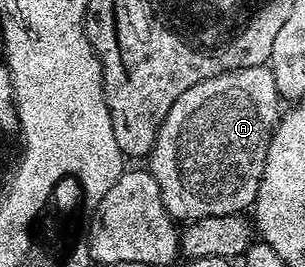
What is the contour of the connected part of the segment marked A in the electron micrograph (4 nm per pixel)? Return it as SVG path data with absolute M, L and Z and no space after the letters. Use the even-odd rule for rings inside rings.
M267 65L251 67L248 71L226 71L217 77L209 77L193 85L193 89L185 89L185 93L173 101L173 109L169 109L159 127L149 156L151 176L157 181L160 197L172 219L190 221L201 217L237 215L252 206L263 176L267 143L281 114L279 103L281 96L277 81L273 81L273 73Z

